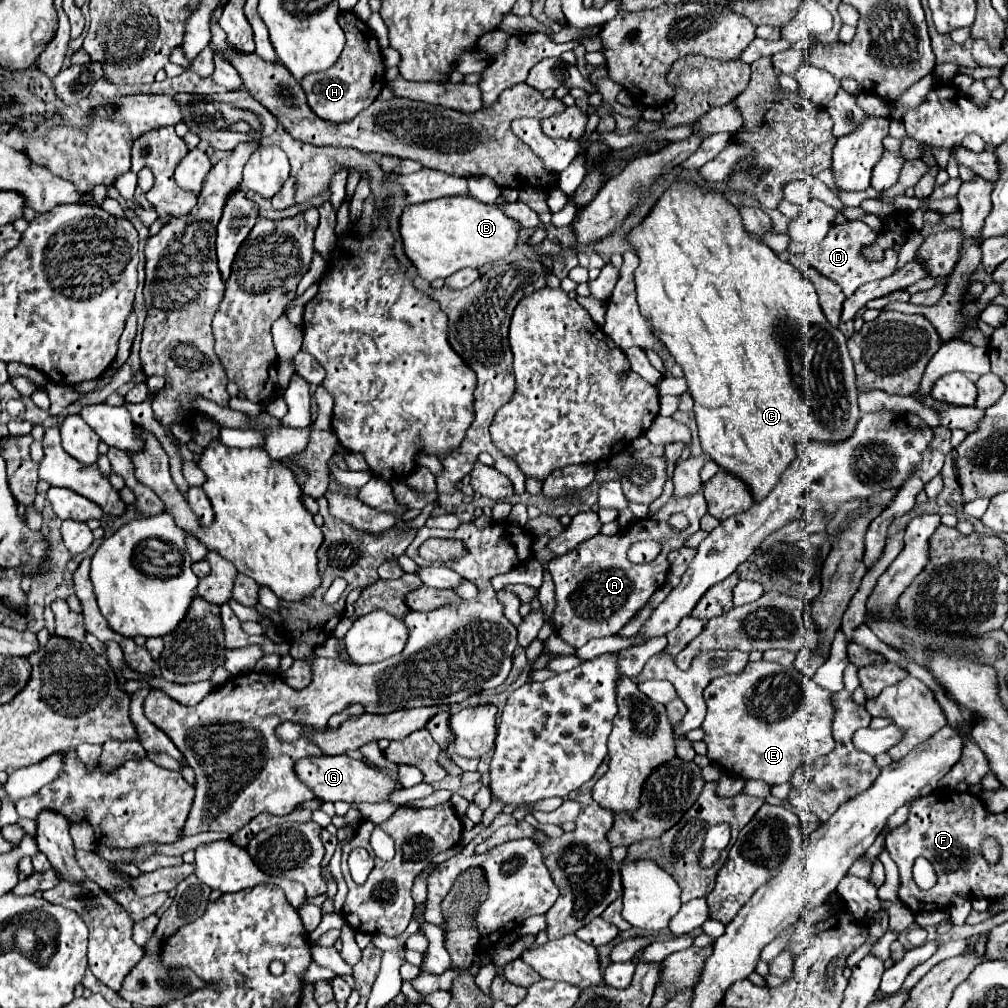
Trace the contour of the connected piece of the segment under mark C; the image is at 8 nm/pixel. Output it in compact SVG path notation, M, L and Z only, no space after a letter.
M677 182L671 184L665 196L655 204L651 214L637 226L627 240L635 248L635 252L641 258L639 268L635 270L635 284L637 284L637 302L645 316L649 316L655 334L659 340L667 346L675 362L683 368L685 380L689 384L689 394L695 400L695 420L699 428L699 442L703 452L719 464L725 472L731 476L747 482L747 488L753 494L753 500L763 500L773 486L779 482L781 472L797 458L797 446L803 442L843 442L853 436L855 426L861 418L861 412L857 408L857 384L855 384L855 368L853 360L847 352L847 340L841 334L839 328L831 326L827 318L821 312L821 306L817 302L817 292L809 280L801 276L799 270L795 270L789 262L783 262L769 246L753 238L743 230L743 222L739 216L739 210L733 208L719 192L707 192L701 190L689 182Z

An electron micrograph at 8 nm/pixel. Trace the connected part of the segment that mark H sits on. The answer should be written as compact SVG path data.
M341 12L337 20L345 32L345 48L341 56L329 70L307 74L301 80L301 86L305 90L307 104L319 118L329 122L349 122L379 96L385 86L385 64L375 32L363 20L359 20L353 12Z

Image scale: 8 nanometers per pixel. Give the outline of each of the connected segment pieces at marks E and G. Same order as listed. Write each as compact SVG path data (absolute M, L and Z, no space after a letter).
M767 660L749 662L739 674L727 674L711 680L703 694L707 716L701 728L705 732L703 742L707 744L707 758L743 780L763 780L769 786L789 782L799 766L809 764L835 748L835 740L831 736L831 692L799 674L795 668L783 668Z
M347 754L343 756L323 756L323 758L303 758L297 762L295 772L299 778L313 790L315 798L325 802L389 802L395 790L401 790L401 782L393 780L389 774L381 770L373 770L369 764L351 760Z

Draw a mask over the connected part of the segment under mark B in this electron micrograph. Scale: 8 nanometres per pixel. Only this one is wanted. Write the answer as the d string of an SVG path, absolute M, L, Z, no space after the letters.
M439 198L421 204L409 204L399 216L399 234L403 240L403 252L417 268L417 274L425 280L447 278L461 268L481 268L483 264L503 260L517 244L519 222L507 218L499 208L477 202L475 198Z

